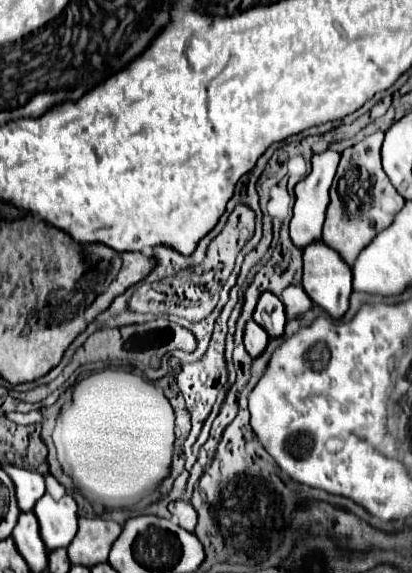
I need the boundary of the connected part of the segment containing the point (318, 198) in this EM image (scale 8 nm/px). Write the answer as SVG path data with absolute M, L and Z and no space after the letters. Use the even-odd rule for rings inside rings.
M325 150L321 154L315 154L313 156L313 170L311 170L311 174L295 186L295 198L297 200L295 200L293 218L291 218L291 240L293 240L293 246L305 248L305 246L321 240L321 228L323 228L327 204L329 204L329 188L331 188L337 164L339 164L339 154L337 152Z

